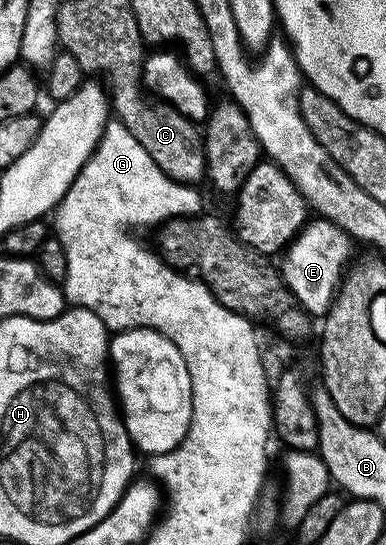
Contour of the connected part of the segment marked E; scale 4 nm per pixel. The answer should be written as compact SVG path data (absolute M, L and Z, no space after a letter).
M321 221L313 222L303 226L302 233L286 247L281 255L280 273L282 281L302 309L311 316L322 316L330 309L330 303L344 277L344 267L347 265L346 246L342 242L330 242L326 235L327 227Z

